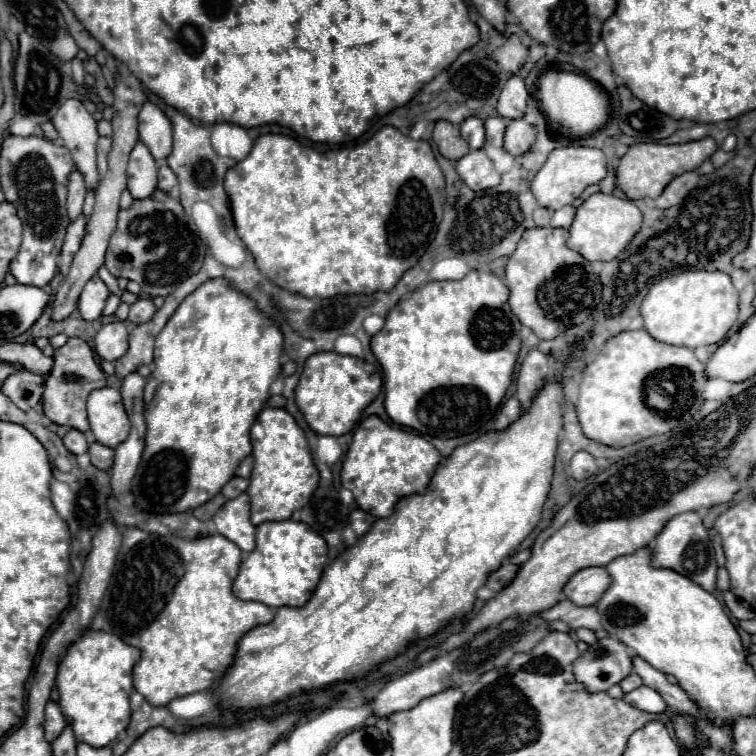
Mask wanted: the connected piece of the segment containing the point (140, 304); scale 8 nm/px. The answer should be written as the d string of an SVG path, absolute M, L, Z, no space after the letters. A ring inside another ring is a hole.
M139 299L135 305L131 305L131 311L129 311L129 321L135 323L135 325L141 325L141 323L147 323L153 315L155 315L155 305L151 299Z

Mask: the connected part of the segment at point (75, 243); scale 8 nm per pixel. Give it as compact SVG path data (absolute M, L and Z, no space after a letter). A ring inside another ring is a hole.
M81 215L77 221L73 221L73 223L67 227L65 243L63 243L61 255L59 255L59 273L61 273L61 275L67 275L67 273L69 273L71 261L73 261L75 253L79 251L81 241L83 241L83 235L85 235L85 223L87 223L87 219Z

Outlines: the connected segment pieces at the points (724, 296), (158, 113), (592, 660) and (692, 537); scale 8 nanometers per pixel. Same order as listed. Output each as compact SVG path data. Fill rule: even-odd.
M683 271L657 281L641 303L647 333L669 345L699 347L713 345L725 339L727 331L737 321L737 291L731 277L723 271Z
M145 101L139 113L139 139L149 147L155 159L165 159L171 151L173 129L169 117L159 109L159 105Z
M615 637L597 641L573 663L575 681L581 683L589 693L607 691L611 685L625 679L631 669L631 649Z
M691 511L691 513L681 513L675 515L665 529L659 533L655 543L651 545L651 565L661 567L661 569L673 569L679 575L691 579L693 583L701 585L705 591L715 589L715 575L717 575L717 563L715 563L715 553L707 535L707 529L701 523L701 517Z

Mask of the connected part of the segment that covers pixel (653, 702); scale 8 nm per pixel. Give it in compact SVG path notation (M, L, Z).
M645 685L625 693L623 701L637 707L637 709L641 709L641 711L647 711L647 713L661 713L661 711L667 709L661 695L657 695L657 691L653 691L651 687L645 687Z

